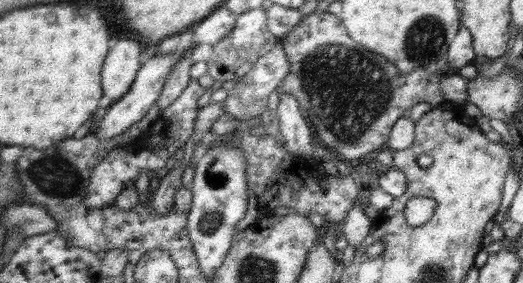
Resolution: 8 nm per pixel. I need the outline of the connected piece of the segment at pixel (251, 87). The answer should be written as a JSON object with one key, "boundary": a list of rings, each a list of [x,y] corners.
{"boundary":[[[284,37],[279,38],[277,47],[269,54],[263,56],[263,58],[260,58],[257,66],[247,76],[243,76],[243,78],[236,81],[236,86],[227,92],[227,97],[223,101],[225,113],[234,116],[239,123],[247,122],[247,120],[253,117],[260,117],[269,108],[267,106],[269,94],[281,88],[281,82],[287,76],[291,76],[293,61],[289,59],[289,55],[285,51],[283,39]]]}

